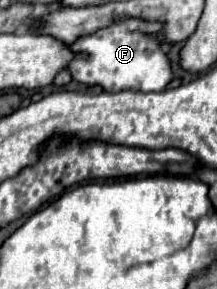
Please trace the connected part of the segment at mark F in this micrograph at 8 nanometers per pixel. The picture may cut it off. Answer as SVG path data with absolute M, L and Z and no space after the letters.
M130 18L126 22L116 22L96 34L84 36L72 44L74 52L86 52L88 60L70 62L70 74L76 82L88 86L102 86L106 92L160 92L172 80L172 68L168 56L160 50L160 42L148 38L148 34L158 32L162 26L158 22L142 22L138 18Z

